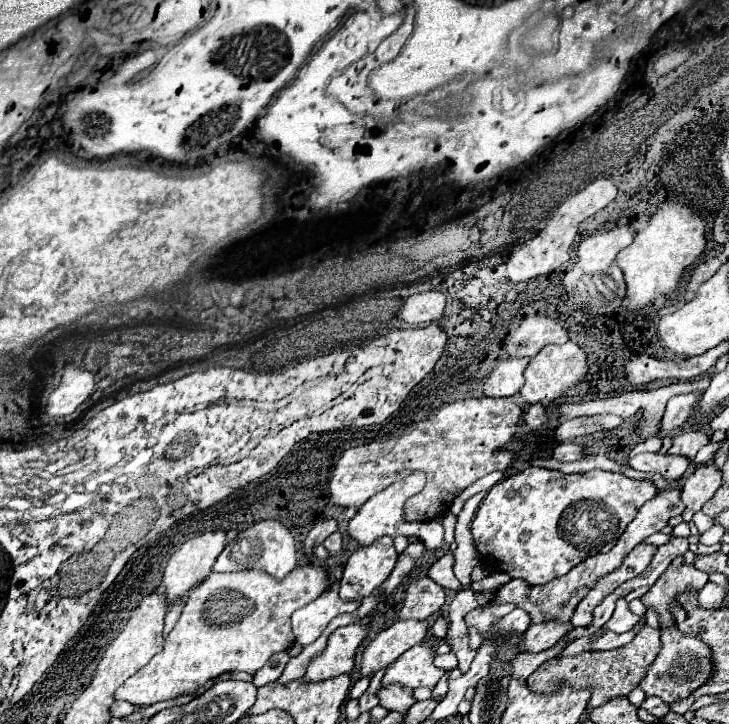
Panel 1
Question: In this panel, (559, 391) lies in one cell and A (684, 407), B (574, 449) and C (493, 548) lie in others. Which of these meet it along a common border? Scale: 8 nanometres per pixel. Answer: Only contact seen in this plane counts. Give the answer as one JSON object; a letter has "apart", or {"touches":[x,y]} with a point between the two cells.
{"A":"apart","B":"apart","C":"apart"}

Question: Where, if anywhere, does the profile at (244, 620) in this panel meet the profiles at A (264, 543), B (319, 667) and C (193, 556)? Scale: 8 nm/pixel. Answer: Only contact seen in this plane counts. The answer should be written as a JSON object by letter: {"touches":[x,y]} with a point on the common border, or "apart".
{"A":{"touches":[255,569]},"B":"apart","C":{"touches":[197,585]}}

